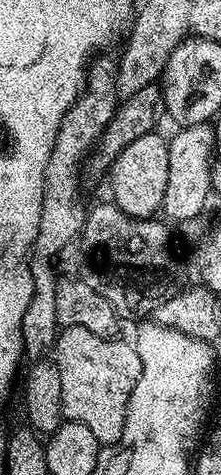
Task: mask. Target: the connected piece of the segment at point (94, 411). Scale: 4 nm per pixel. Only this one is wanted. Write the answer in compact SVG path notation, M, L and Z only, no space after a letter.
M66 327L53 346L53 360L61 375L63 416L89 427L103 447L119 440L133 387L137 387L137 379L141 379L141 359L134 344L130 340L119 340L93 335L93 331L85 331L85 327Z

